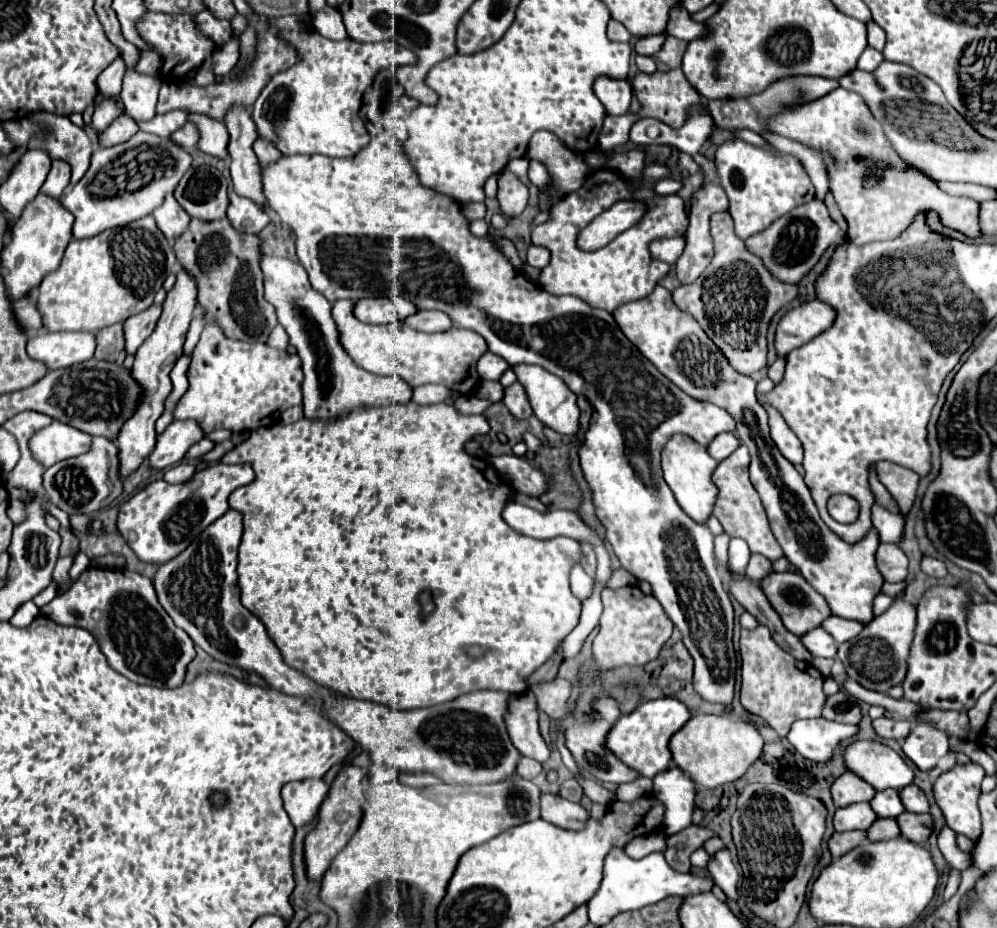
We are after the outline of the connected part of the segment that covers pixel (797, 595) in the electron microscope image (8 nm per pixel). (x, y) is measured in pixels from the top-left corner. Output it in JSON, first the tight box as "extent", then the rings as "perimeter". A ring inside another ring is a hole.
{"extent":[761,573,831,637],"perimeter":[[[771,573],[771,575],[767,575],[767,577],[761,581],[761,587],[763,587],[765,595],[769,597],[773,609],[781,615],[783,625],[785,625],[791,633],[795,633],[795,635],[799,635],[799,637],[803,637],[805,633],[821,627],[821,623],[823,623],[827,617],[831,617],[831,609],[829,609],[825,597],[821,597],[821,593],[817,593],[817,591],[805,581],[805,577],[801,577],[801,573]]]}

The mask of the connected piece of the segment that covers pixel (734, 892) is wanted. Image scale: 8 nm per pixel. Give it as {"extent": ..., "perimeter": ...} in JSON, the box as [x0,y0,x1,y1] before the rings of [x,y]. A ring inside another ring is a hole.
{"extent":[709,851,739,901],"perimeter":[[[719,851],[717,855],[711,857],[709,873],[711,873],[715,885],[719,885],[729,899],[733,899],[733,901],[739,899],[739,889],[737,889],[739,875],[737,875],[737,869],[731,861],[729,851]]]}

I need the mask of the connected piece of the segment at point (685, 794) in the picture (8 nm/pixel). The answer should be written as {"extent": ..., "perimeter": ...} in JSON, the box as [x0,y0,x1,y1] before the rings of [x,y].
{"extent":[653,765,697,835],"perimeter":[[[677,765],[669,767],[667,771],[659,773],[653,779],[653,797],[663,801],[667,809],[663,819],[665,833],[673,835],[691,825],[695,793],[697,793],[697,783],[691,777],[687,777]]]}

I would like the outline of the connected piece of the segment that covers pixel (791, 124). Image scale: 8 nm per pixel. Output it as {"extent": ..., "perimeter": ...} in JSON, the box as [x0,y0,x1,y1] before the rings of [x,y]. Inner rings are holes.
{"extent":[769,87,981,245],"perimeter":[[[839,87],[821,99],[801,107],[793,107],[773,117],[769,121],[769,127],[777,135],[799,141],[815,151],[821,151],[829,173],[831,193],[841,213],[845,213],[849,225],[847,237],[851,243],[865,245],[873,241],[895,239],[913,223],[915,215],[919,213],[927,215],[931,211],[939,215],[939,221],[945,227],[961,231],[971,239],[981,237],[981,227],[979,227],[981,205],[973,199],[953,197],[941,191],[931,175],[901,161],[901,157],[893,153],[893,145],[889,145],[881,123],[873,117],[873,113],[869,113],[869,107],[865,107],[865,101],[859,93]],[[861,125],[865,127],[865,133],[859,131]],[[869,161],[875,161],[881,167],[873,169]],[[869,177],[871,179],[875,177],[877,183],[865,185],[865,179]]]}

